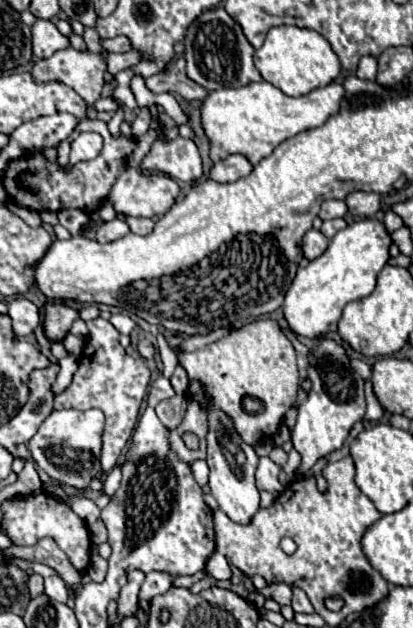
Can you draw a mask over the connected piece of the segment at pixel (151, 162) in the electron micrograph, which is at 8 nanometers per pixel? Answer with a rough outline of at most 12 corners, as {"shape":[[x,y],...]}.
{"shape":[[157,139],[143,157],[143,171],[179,181],[203,177],[191,139]]}

